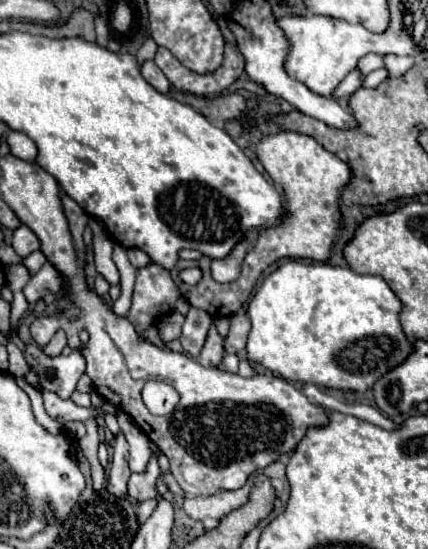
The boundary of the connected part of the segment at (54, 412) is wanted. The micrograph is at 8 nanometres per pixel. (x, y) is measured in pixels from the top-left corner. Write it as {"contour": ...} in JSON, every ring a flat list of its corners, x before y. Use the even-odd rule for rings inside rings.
{"contour":[[43,391,41,395,43,395,43,401,45,401,45,411,47,411,53,419,57,419,57,421,61,421,61,423,79,421,79,417,81,417,81,421,85,421,85,419,89,419,91,415,93,415,93,417,103,417,105,411,115,413,115,407,109,405,109,403,105,403,103,411,99,411,99,409,95,409,95,407,89,407,89,409,79,407,79,405,75,405,71,399,61,399,59,395,53,395,51,391]]}

